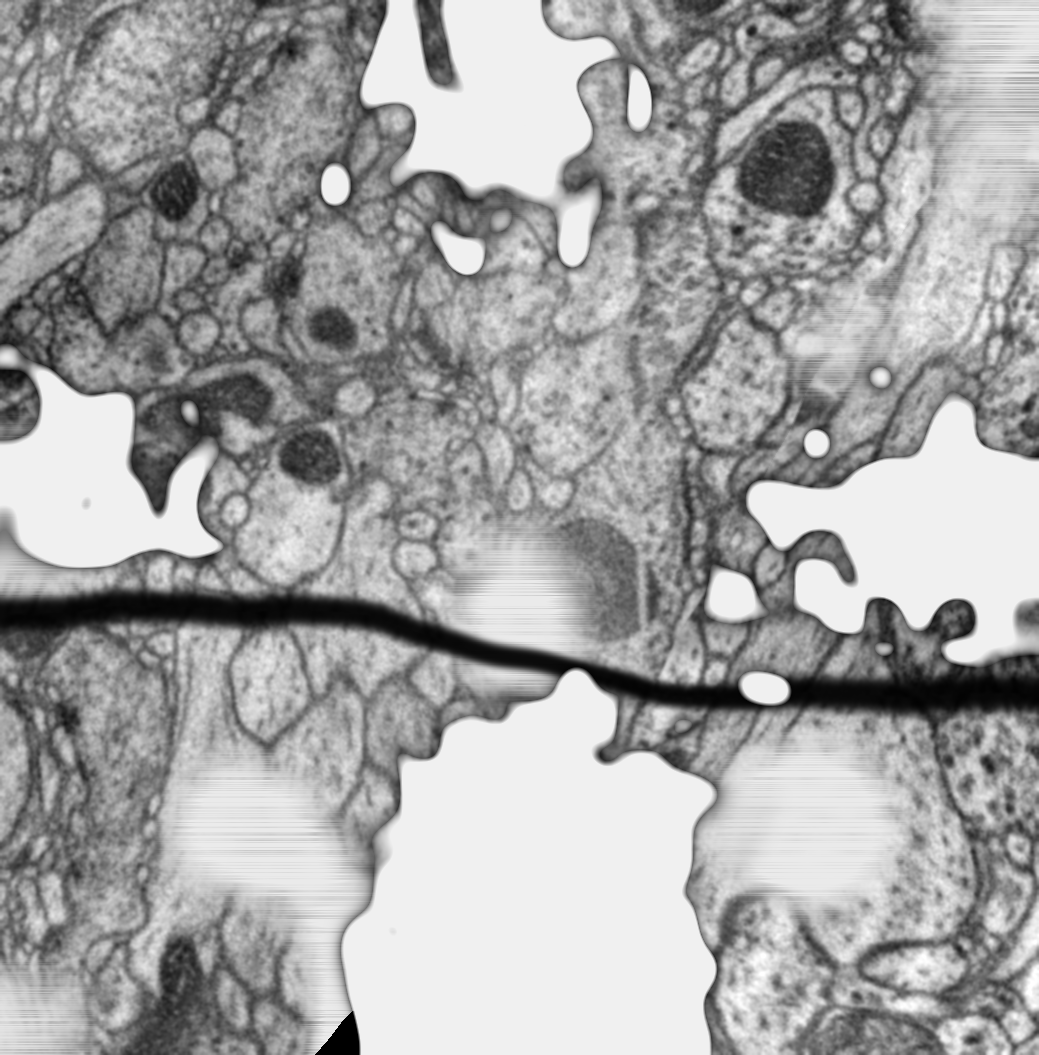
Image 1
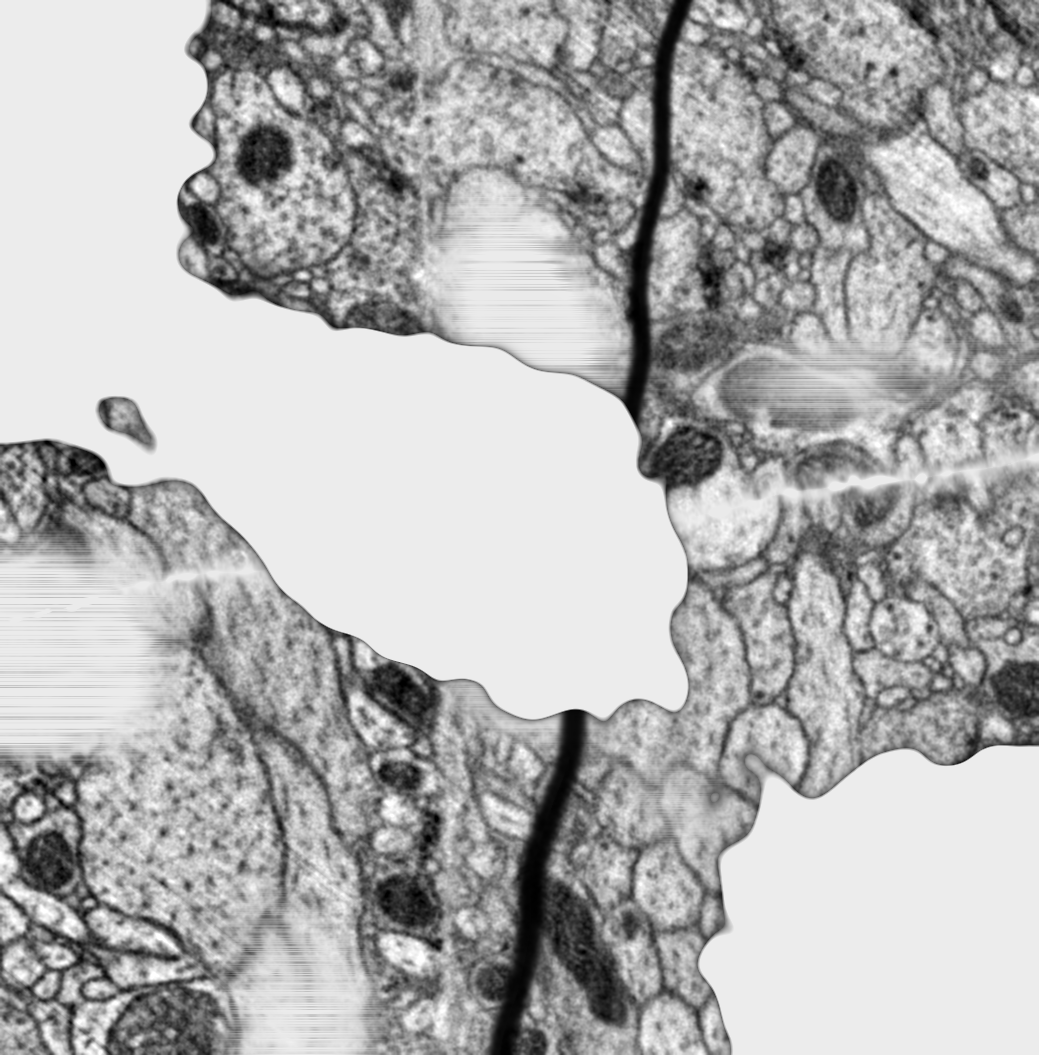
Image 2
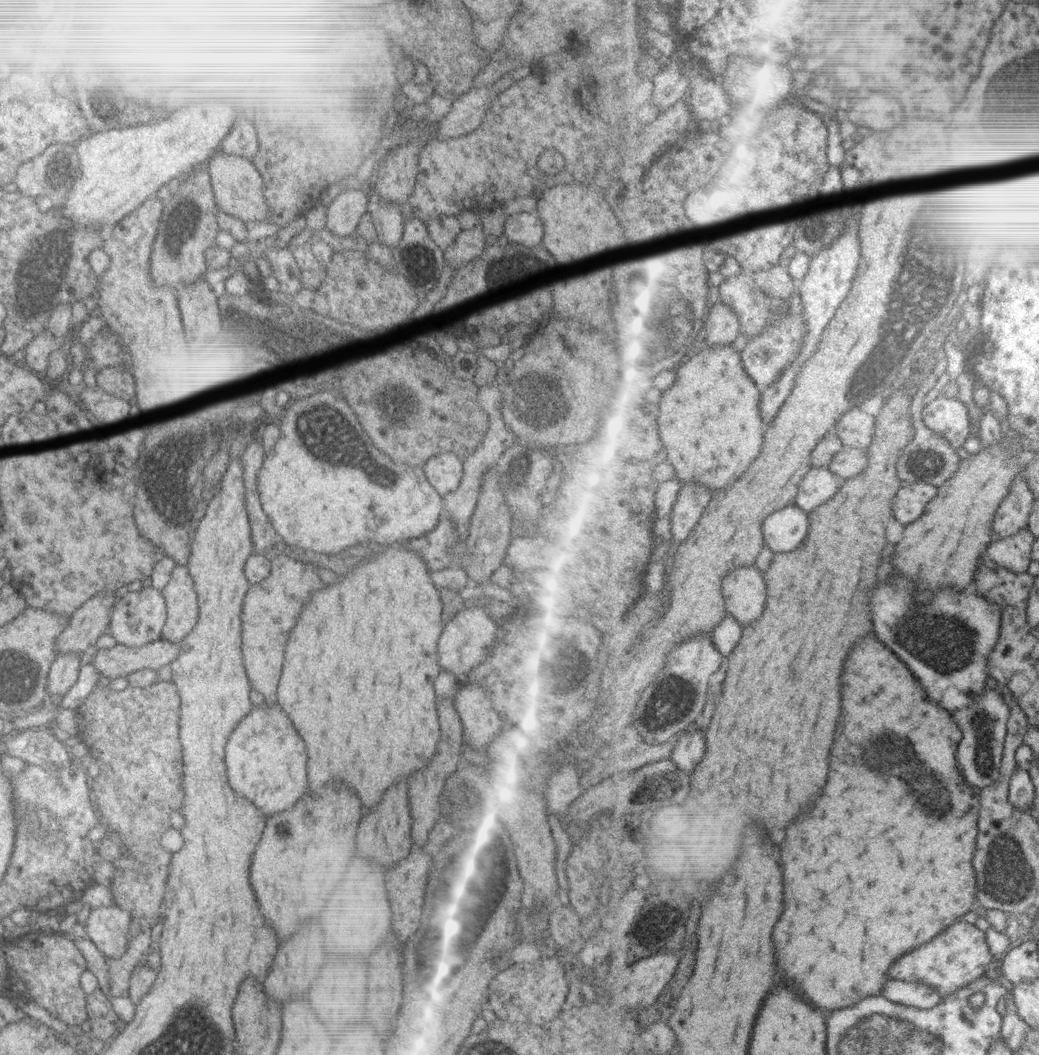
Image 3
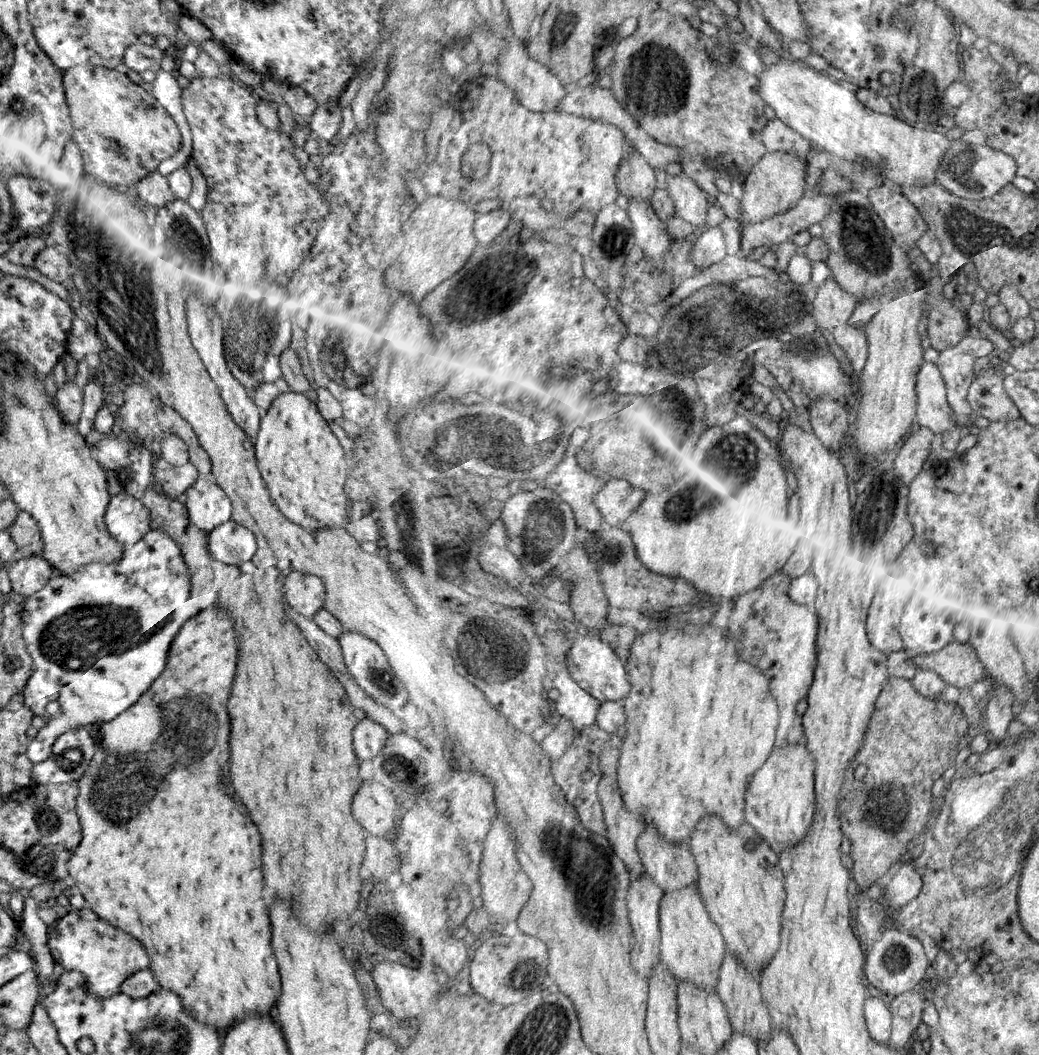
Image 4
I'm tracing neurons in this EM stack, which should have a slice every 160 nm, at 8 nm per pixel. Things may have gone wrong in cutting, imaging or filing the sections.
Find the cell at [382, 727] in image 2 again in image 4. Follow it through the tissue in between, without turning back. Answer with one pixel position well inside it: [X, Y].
[369, 738]

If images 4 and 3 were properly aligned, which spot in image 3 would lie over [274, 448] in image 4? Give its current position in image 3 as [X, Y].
[737, 431]

